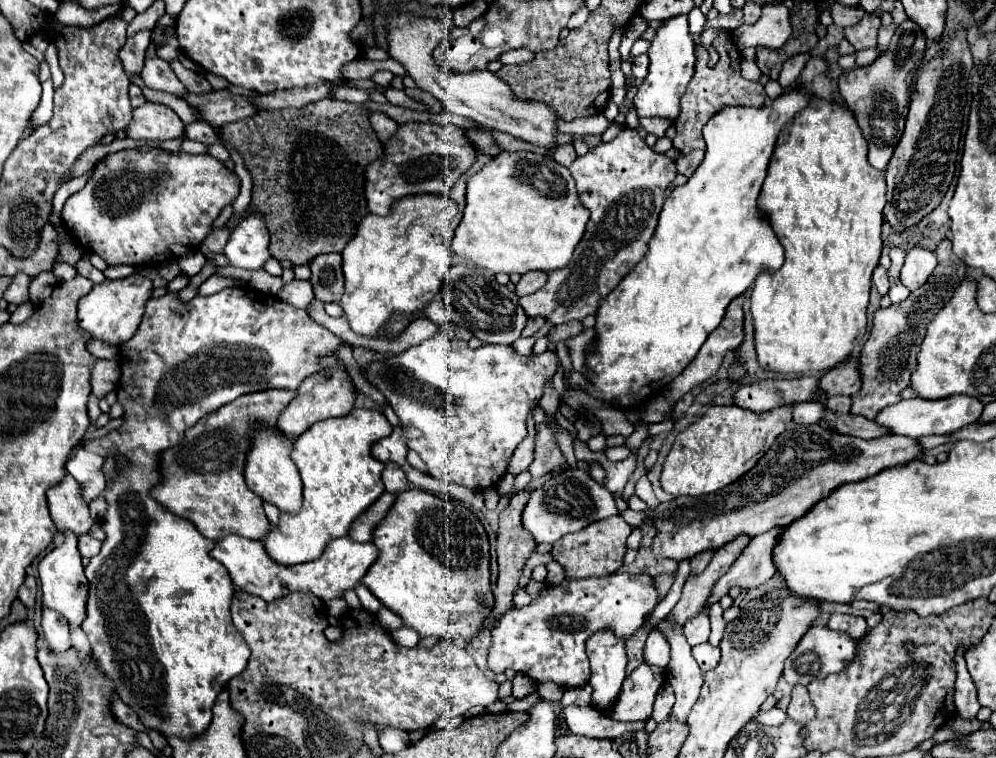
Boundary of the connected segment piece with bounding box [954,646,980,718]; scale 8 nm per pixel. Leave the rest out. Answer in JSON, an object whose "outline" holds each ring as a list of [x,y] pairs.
{"outline":[[[960,646],[955,656],[957,678],[954,702],[956,702],[958,716],[962,716],[962,718],[974,718],[976,712],[980,710],[980,704],[978,704],[978,698],[976,698],[976,686],[974,686],[968,670],[966,670],[964,654],[964,648]]]}

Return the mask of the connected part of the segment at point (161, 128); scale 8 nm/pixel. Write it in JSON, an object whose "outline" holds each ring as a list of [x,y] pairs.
{"outline":[[[146,102],[134,110],[132,124],[126,132],[136,140],[176,140],[184,138],[184,124],[172,108]]]}

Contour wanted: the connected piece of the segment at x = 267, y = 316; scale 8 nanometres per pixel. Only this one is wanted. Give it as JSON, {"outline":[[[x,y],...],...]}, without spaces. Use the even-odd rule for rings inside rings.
{"outline":[[[234,286],[226,288],[226,290],[218,292],[218,294],[212,294],[212,296],[194,296],[190,302],[182,302],[176,292],[166,292],[160,298],[148,300],[146,312],[144,312],[144,318],[140,322],[138,332],[128,342],[120,344],[124,360],[120,362],[122,378],[120,378],[120,388],[118,388],[118,400],[120,400],[120,404],[124,408],[124,414],[122,414],[124,422],[122,422],[120,428],[112,430],[104,438],[90,440],[88,444],[84,444],[86,450],[102,456],[104,460],[108,456],[112,456],[116,460],[116,476],[106,484],[106,488],[102,492],[102,498],[108,504],[104,520],[102,520],[102,530],[106,532],[106,540],[102,542],[100,554],[90,558],[88,566],[84,568],[84,574],[88,578],[88,598],[86,598],[86,620],[84,620],[82,628],[84,628],[84,632],[86,632],[88,640],[90,640],[94,660],[114,680],[118,698],[122,702],[126,702],[140,716],[140,720],[144,722],[146,730],[158,730],[164,736],[178,736],[178,738],[192,738],[192,736],[198,736],[200,732],[204,732],[208,728],[210,718],[212,718],[212,706],[214,706],[216,696],[222,692],[224,684],[230,678],[234,678],[236,674],[240,674],[244,670],[244,666],[246,666],[246,662],[250,658],[250,650],[248,650],[246,642],[242,640],[242,634],[234,628],[234,624],[230,620],[230,602],[232,602],[234,586],[232,586],[232,582],[228,582],[224,566],[214,562],[210,558],[210,554],[208,554],[214,548],[214,542],[206,540],[190,520],[184,520],[184,518],[172,514],[168,508],[164,508],[160,502],[156,502],[150,496],[152,486],[162,482],[160,480],[162,474],[158,470],[160,468],[160,452],[168,450],[170,444],[180,444],[184,440],[184,430],[186,428],[194,426],[194,422],[198,422],[206,414],[218,410],[222,404],[228,404],[228,402],[232,402],[234,398],[238,398],[242,394],[250,394],[250,392],[256,392],[256,390],[268,390],[268,388],[296,390],[304,382],[304,378],[308,378],[314,372],[322,370],[320,368],[320,358],[336,356],[338,348],[342,344],[344,344],[344,340],[340,340],[336,334],[332,334],[324,326],[320,326],[314,320],[310,320],[310,316],[304,310],[294,308],[294,306],[278,300],[276,296],[270,296],[270,294],[252,290],[252,288],[234,288]],[[118,456],[128,458],[128,464],[120,466]]]}

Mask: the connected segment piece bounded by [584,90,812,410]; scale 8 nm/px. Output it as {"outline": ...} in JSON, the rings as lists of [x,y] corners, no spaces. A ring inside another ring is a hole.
{"outline":[[[790,90],[762,108],[728,106],[728,110],[722,110],[704,126],[706,156],[702,164],[686,184],[676,186],[666,198],[644,258],[620,280],[608,298],[600,300],[594,324],[594,348],[586,352],[584,376],[590,382],[590,396],[612,408],[636,410],[636,404],[644,400],[640,396],[650,396],[668,386],[694,360],[708,334],[720,324],[730,300],[744,294],[744,290],[754,284],[760,270],[768,268],[774,272],[782,266],[784,248],[774,238],[762,212],[758,212],[756,200],[766,178],[778,132],[808,104],[810,96],[810,92]]]}

